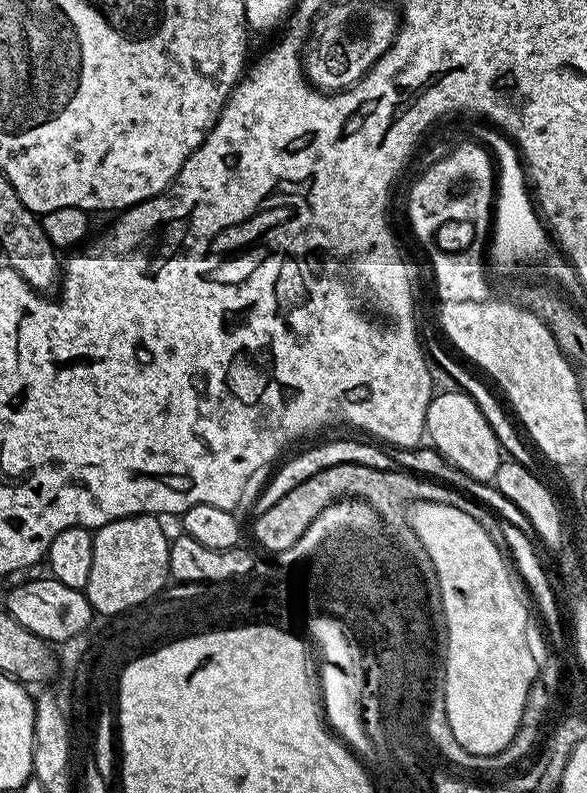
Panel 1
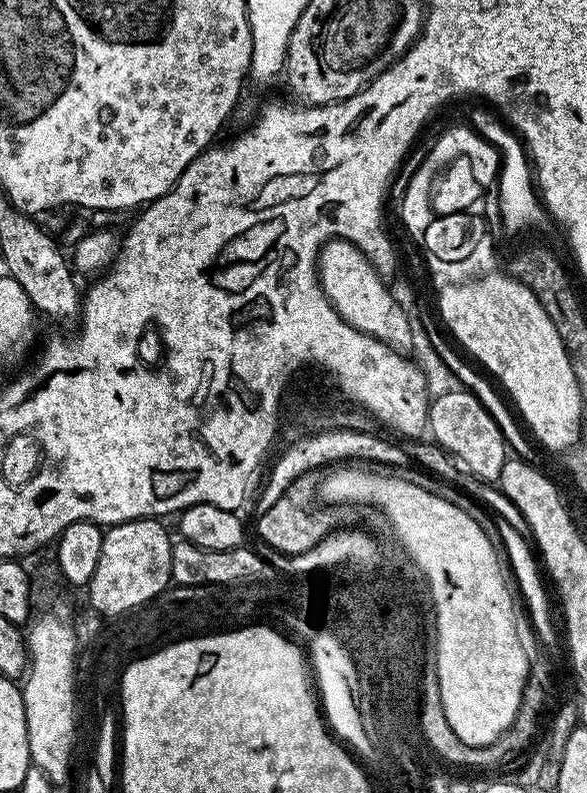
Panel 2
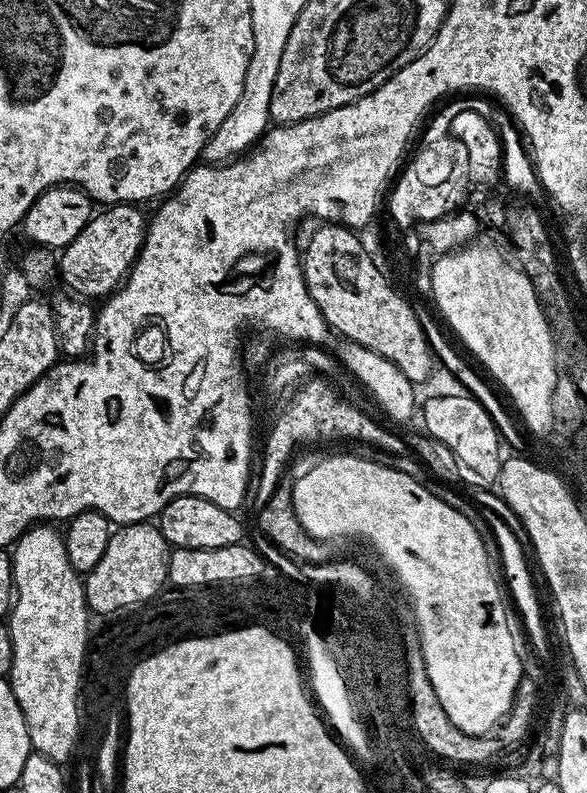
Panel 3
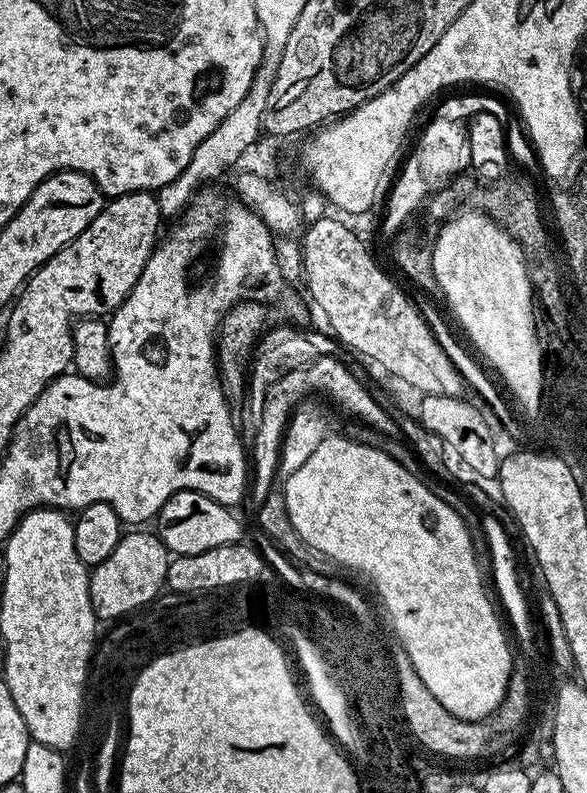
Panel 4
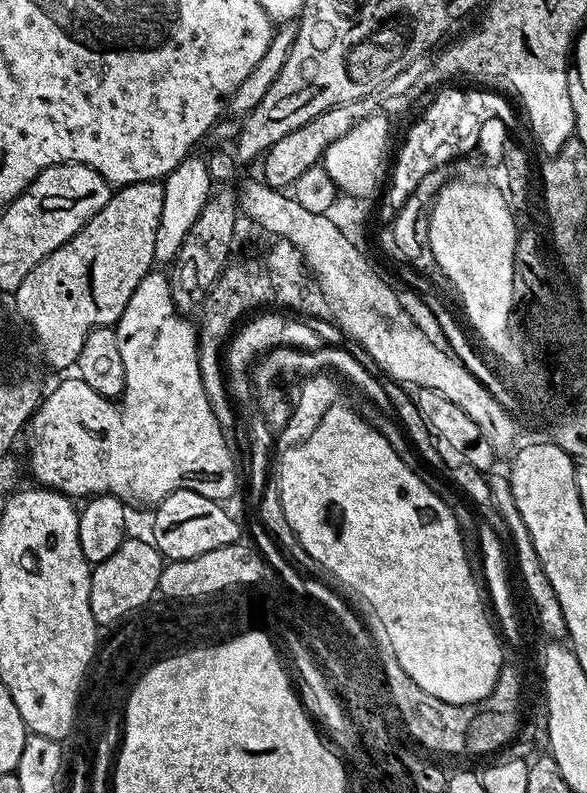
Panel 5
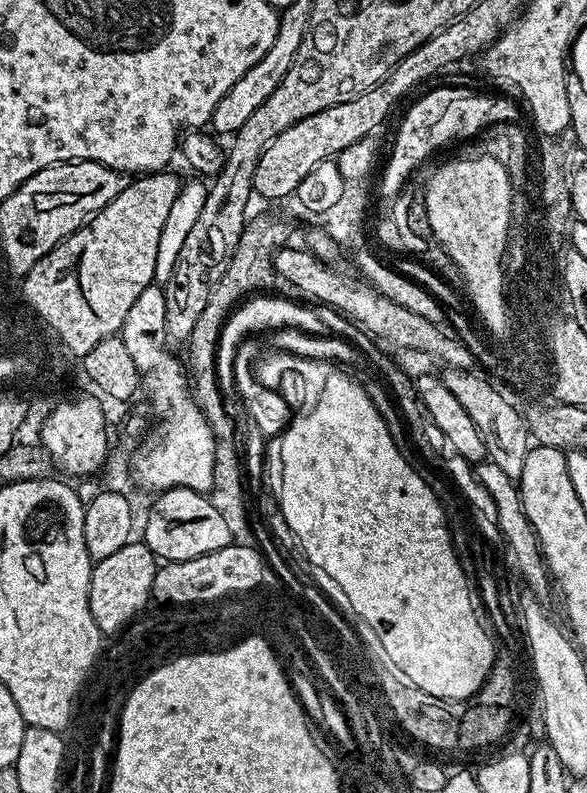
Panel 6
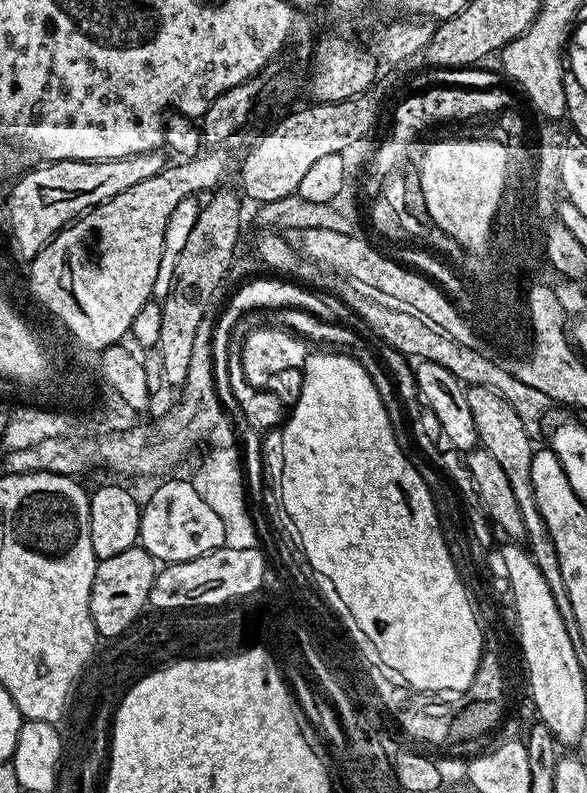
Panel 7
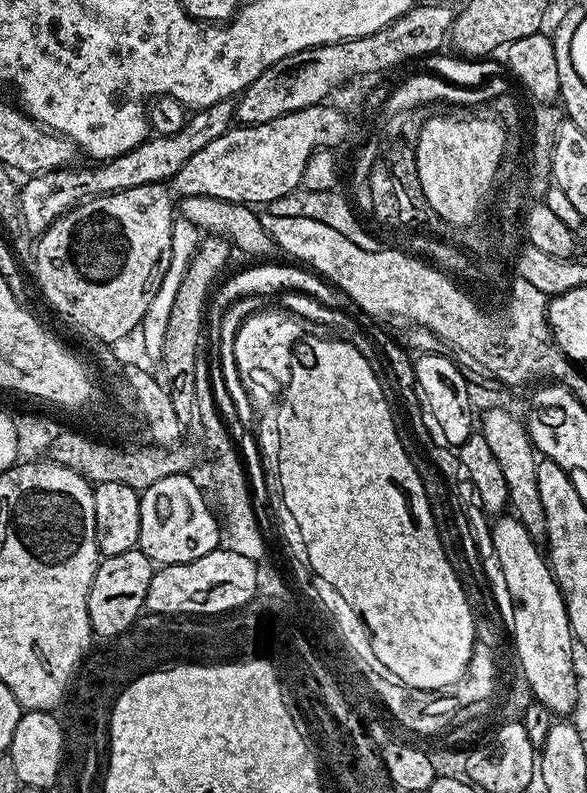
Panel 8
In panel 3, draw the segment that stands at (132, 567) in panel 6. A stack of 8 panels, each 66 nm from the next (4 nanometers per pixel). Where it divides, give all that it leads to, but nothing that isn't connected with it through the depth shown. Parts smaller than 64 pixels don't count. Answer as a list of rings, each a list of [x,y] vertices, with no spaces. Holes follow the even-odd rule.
[[[145,522],[117,527],[106,546],[106,554],[102,554],[98,566],[94,566],[94,570],[87,573],[84,580],[84,597],[88,603],[89,613],[97,612],[98,615],[107,617],[109,614],[119,612],[122,608],[131,608],[134,604],[145,604],[153,596],[160,595],[168,579],[169,551],[168,539],[162,535],[155,523]]]

